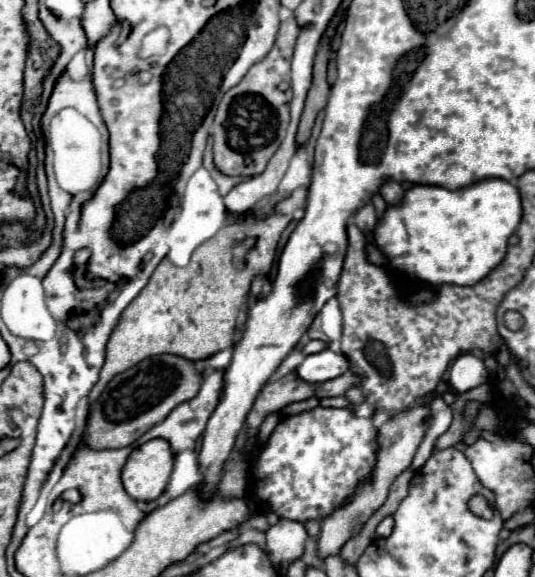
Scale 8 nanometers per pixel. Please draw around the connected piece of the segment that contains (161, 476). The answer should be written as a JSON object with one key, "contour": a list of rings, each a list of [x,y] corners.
{"contour":[[[151,439],[133,449],[123,469],[125,491],[135,501],[155,501],[167,487],[175,455],[169,441]]]}

